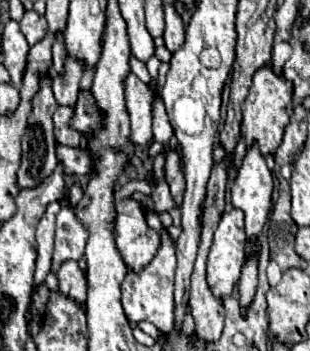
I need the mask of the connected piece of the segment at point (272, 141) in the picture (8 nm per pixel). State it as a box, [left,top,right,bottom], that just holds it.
[241,64,293,154]

